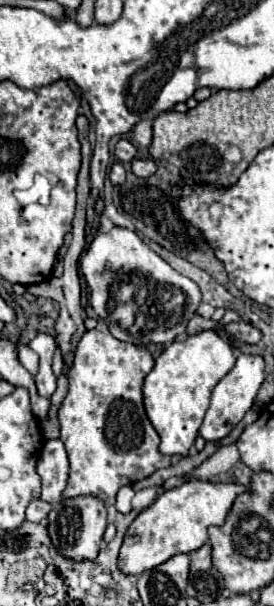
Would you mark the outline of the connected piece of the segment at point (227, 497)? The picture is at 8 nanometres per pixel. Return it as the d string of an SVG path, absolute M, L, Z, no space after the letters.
M189 480L179 488L165 490L129 526L117 560L119 570L123 574L139 576L145 570L157 568L179 552L189 554L201 548L207 542L207 526L221 526L231 510L235 496L241 492L245 492L245 486L211 484L203 480Z

